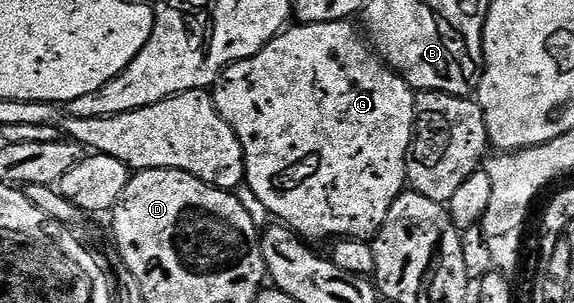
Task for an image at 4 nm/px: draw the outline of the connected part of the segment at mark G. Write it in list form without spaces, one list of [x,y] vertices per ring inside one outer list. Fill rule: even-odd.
[[[353,21],[345,22],[307,22],[294,24],[283,29],[256,56],[234,62],[222,71],[218,81],[212,87],[214,106],[218,114],[236,132],[242,149],[242,159],[246,165],[245,189],[254,193],[254,198],[270,214],[275,214],[281,225],[289,226],[299,238],[330,238],[345,240],[348,238],[373,239],[384,224],[392,204],[407,189],[406,155],[410,153],[410,141],[414,135],[414,99],[415,91],[410,89],[406,79],[391,70],[377,53],[371,43],[354,27]]]

